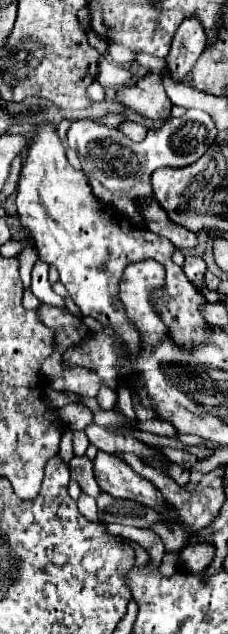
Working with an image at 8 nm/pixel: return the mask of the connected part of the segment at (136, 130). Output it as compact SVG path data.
M124 122L124 124L120 124L118 128L122 130L122 134L126 134L126 136L128 136L130 140L134 140L134 142L140 142L140 140L144 138L144 134L148 132L146 126L136 124L136 122Z

